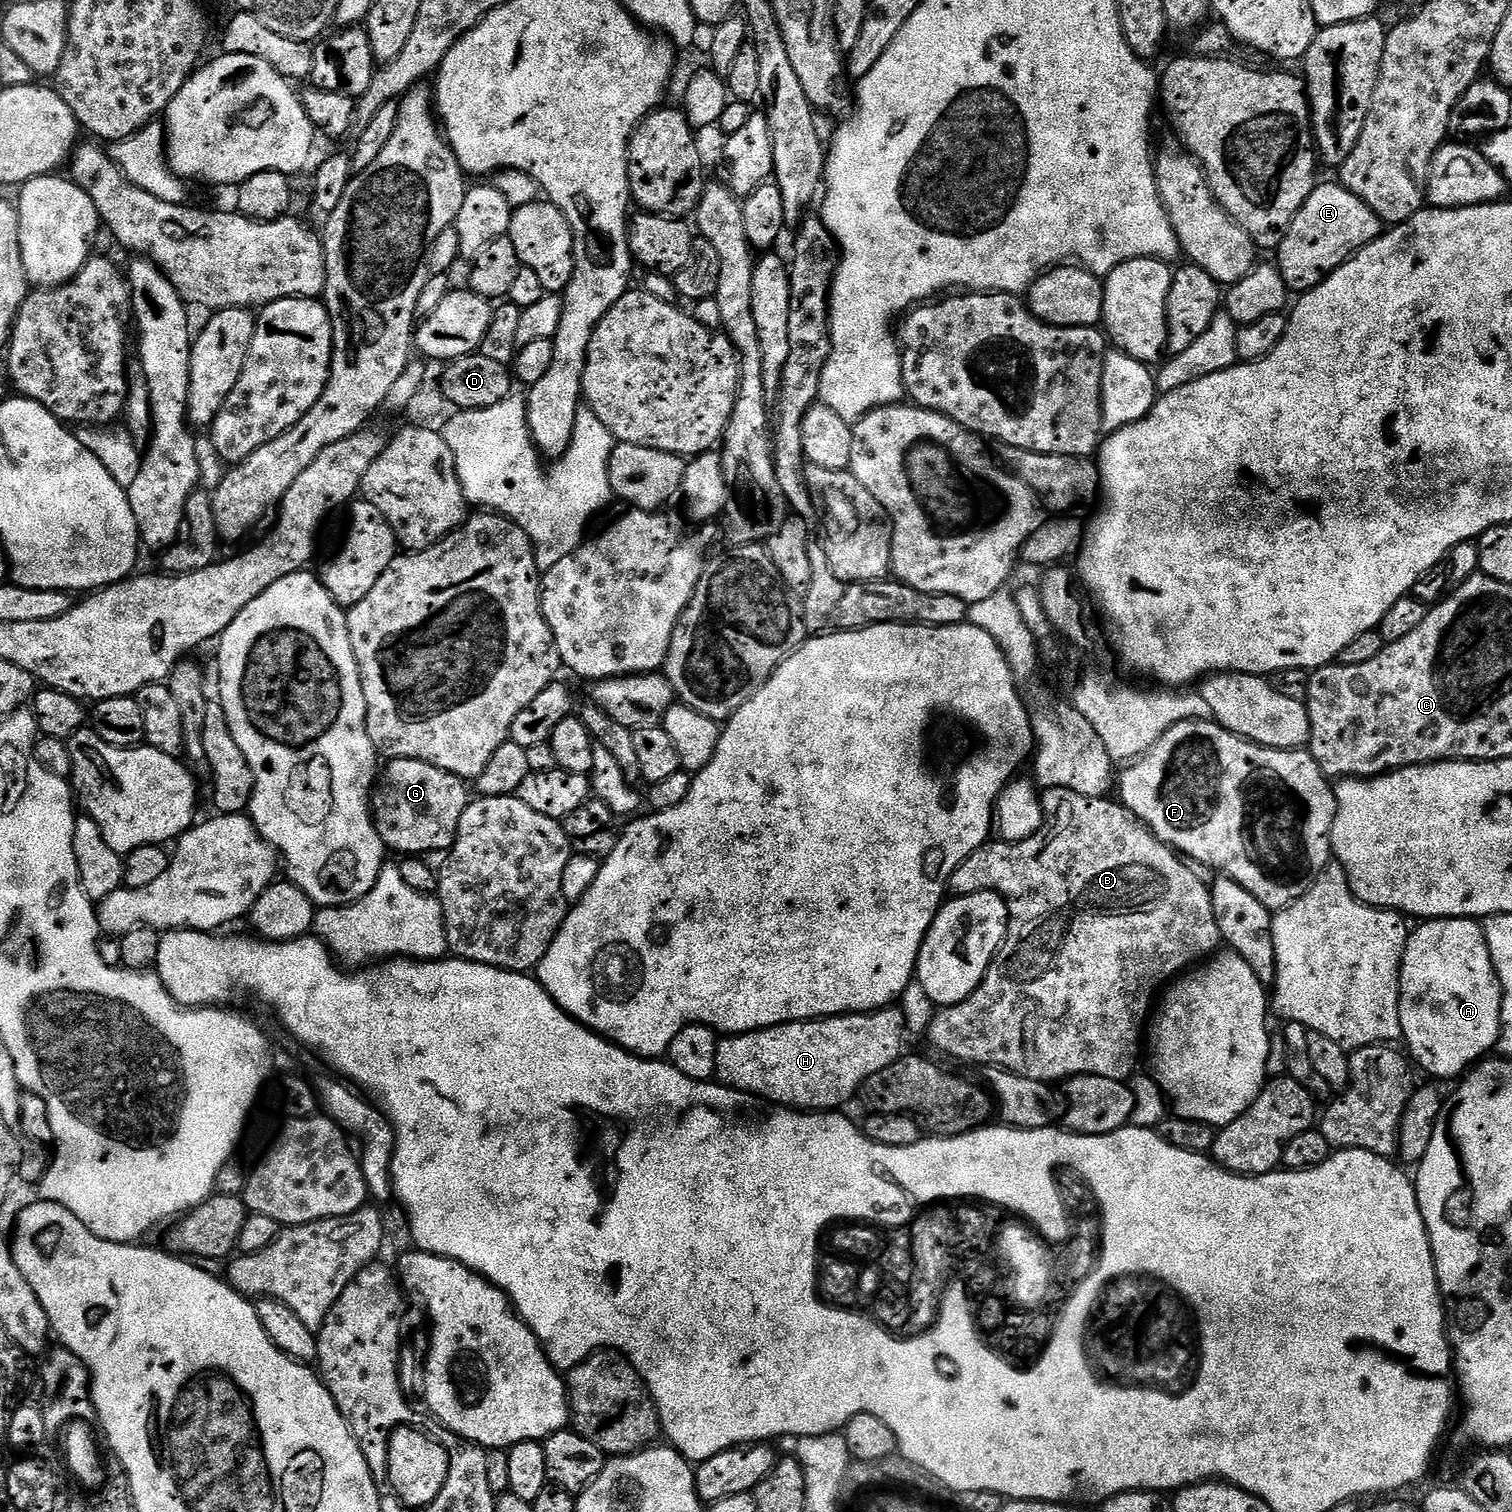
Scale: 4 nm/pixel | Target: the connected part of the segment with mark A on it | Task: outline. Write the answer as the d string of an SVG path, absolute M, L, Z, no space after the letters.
M1453 916L1446 920L1424 920L1421 925L1409 935L1400 963L1402 1040L1408 1043L1407 1055L1418 1068L1420 1063L1421 1070L1437 1076L1432 1077L1437 1081L1452 1080L1455 1076L1463 1077L1473 1065L1483 1061L1500 1041L1504 991L1490 958L1483 927L1475 919Z

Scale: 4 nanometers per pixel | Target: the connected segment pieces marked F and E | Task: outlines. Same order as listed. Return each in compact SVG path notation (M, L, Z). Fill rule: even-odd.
M1187 720L1186 722L1178 722L1174 726L1170 726L1164 734L1162 734L1156 741L1151 744L1148 749L1137 756L1135 760L1127 765L1128 768L1124 773L1119 773L1118 776L1118 790L1120 786L1120 796L1118 795L1119 803L1123 804L1149 832L1154 833L1163 844L1168 845L1169 848L1175 850L1177 853L1183 854L1189 861L1195 862L1197 865L1205 864L1208 868L1217 868L1215 871L1222 876L1228 876L1234 882L1238 882L1238 886L1242 886L1246 890L1250 890L1250 894L1254 894L1254 898L1258 898L1258 902L1262 902L1262 906L1266 906L1270 910L1279 910L1281 908L1289 908L1290 905L1298 898L1302 898L1306 893L1316 885L1317 880L1324 874L1324 869L1328 867L1330 861L1333 859L1332 854L1332 823L1336 817L1336 794L1333 785L1330 783L1329 777L1325 776L1324 772L1318 766L1318 762L1314 762L1311 751L1304 750L1304 752L1292 752L1291 747L1286 748L1265 748L1262 744L1254 744L1251 740L1244 740L1240 736L1236 736L1233 732L1228 732L1221 724L1215 723L1212 720Z
M1338 182L1321 183L1310 194L1292 219L1283 242L1276 250L1276 265L1289 291L1303 294L1323 283L1324 276L1338 269L1379 237L1383 221L1357 195Z

